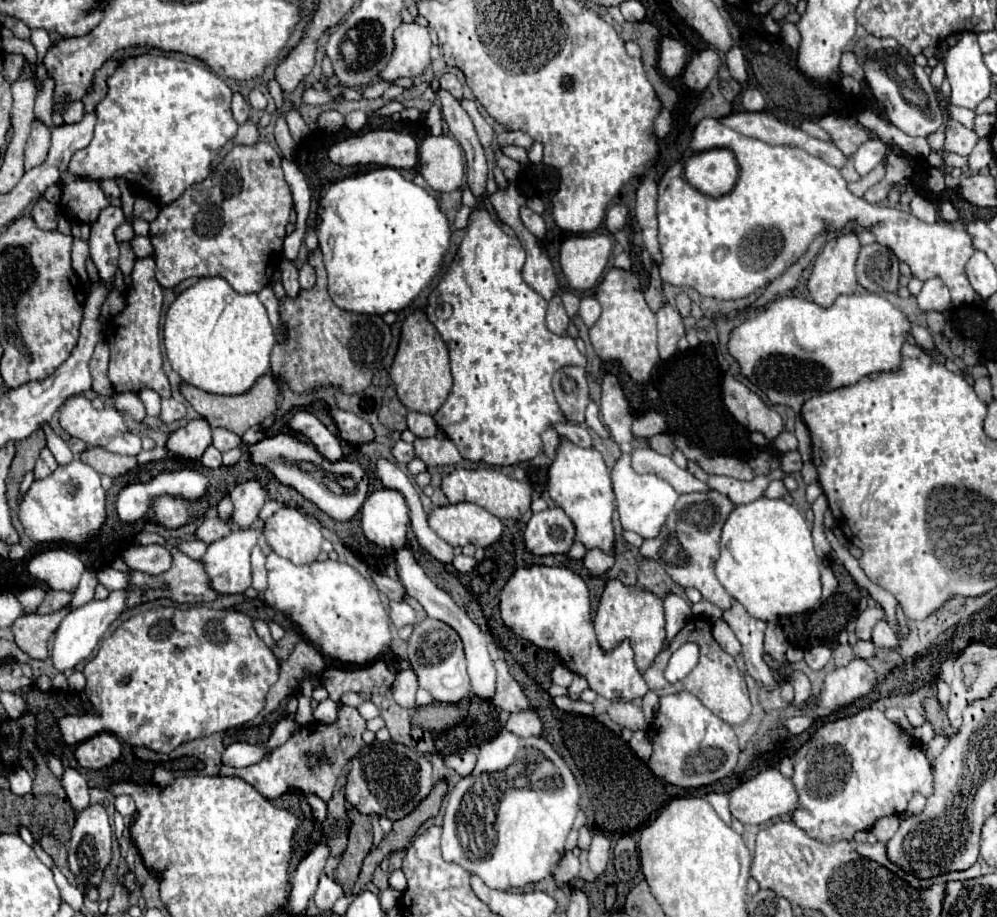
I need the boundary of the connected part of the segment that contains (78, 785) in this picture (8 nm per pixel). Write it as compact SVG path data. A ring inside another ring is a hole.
M65 768L63 776L61 776L61 782L63 782L63 788L65 788L73 808L77 812L85 810L89 806L89 786L87 786L87 780L75 768Z

